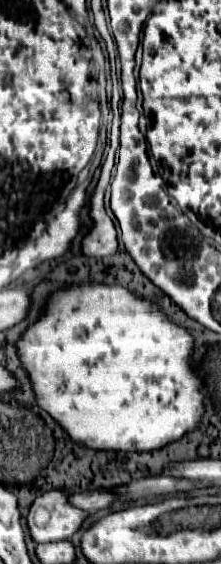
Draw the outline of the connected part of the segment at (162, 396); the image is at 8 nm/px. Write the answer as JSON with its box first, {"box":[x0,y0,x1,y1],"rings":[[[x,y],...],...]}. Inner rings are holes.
{"box":[17,283,203,451],"rings":[[[89,283],[89,285],[77,285],[65,291],[57,291],[51,295],[45,315],[33,323],[25,335],[21,337],[21,341],[17,343],[19,347],[19,359],[25,365],[35,395],[37,395],[37,403],[55,419],[61,421],[61,427],[69,433],[69,437],[73,441],[79,441],[91,449],[105,449],[105,451],[151,451],[151,449],[159,449],[175,439],[179,439],[183,433],[193,431],[203,415],[203,395],[199,391],[199,379],[195,377],[191,363],[189,363],[189,355],[193,351],[193,337],[167,321],[167,317],[149,301],[137,299],[133,293],[129,293],[127,289],[119,287],[119,285],[101,285],[101,283]]]}

